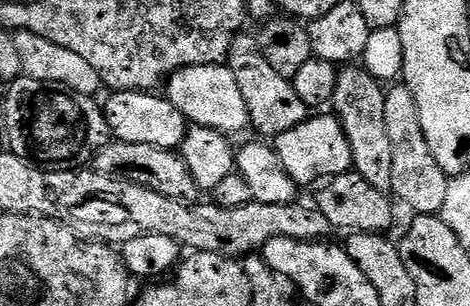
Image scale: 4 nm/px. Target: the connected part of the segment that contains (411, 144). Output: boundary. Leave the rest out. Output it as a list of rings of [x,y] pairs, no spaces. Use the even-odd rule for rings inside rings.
[[[396,83],[385,92],[386,99],[386,132],[390,134],[390,147],[394,154],[394,179],[391,192],[401,197],[416,215],[439,214],[445,202],[448,174],[438,167],[438,159],[430,151],[430,143],[426,143],[426,135],[422,131],[422,119],[418,119],[418,103],[408,86]]]

